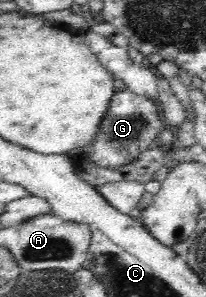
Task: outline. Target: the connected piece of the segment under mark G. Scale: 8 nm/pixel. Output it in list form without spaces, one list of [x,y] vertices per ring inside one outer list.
[[[118,91],[111,96],[109,107],[98,123],[93,139],[83,147],[73,148],[66,154],[72,161],[90,161],[102,169],[117,169],[121,165],[133,163],[143,151],[151,147],[151,143],[161,133],[162,114],[159,114],[159,103],[149,96],[135,95],[132,91]]]

